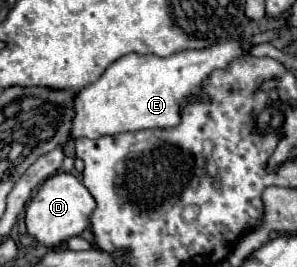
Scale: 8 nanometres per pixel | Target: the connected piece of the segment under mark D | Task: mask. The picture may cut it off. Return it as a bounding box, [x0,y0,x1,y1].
[25,172,95,248]

